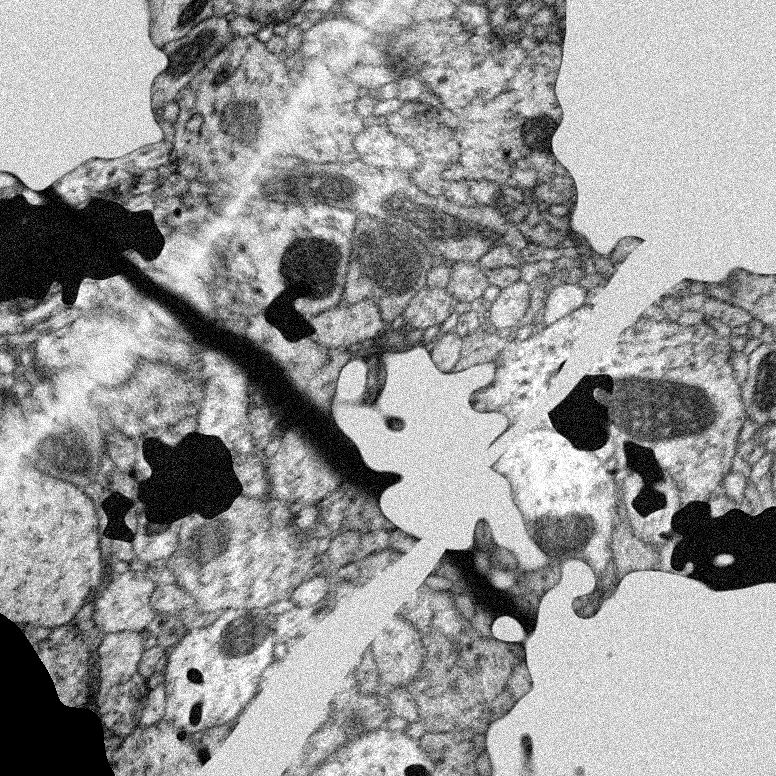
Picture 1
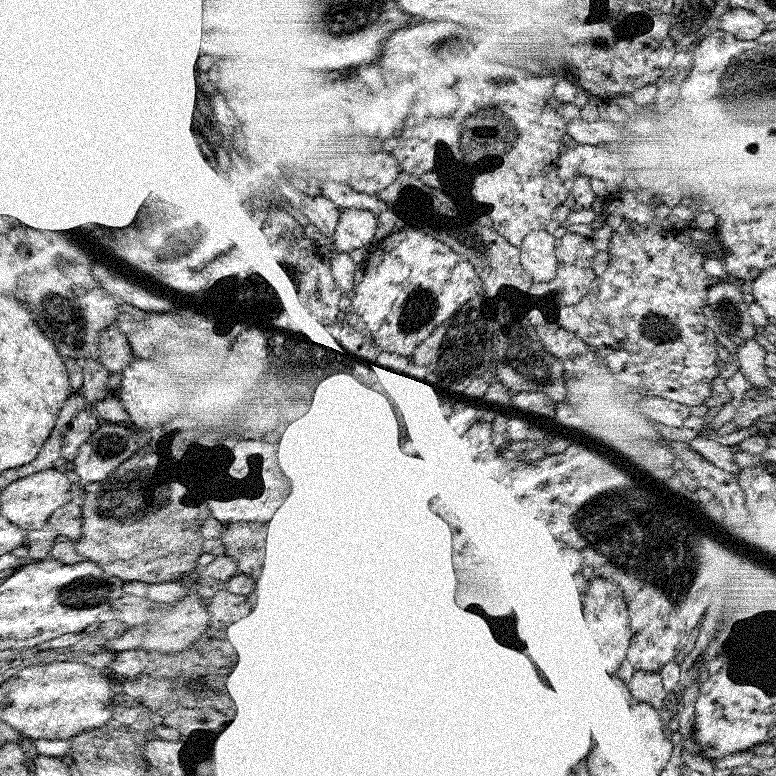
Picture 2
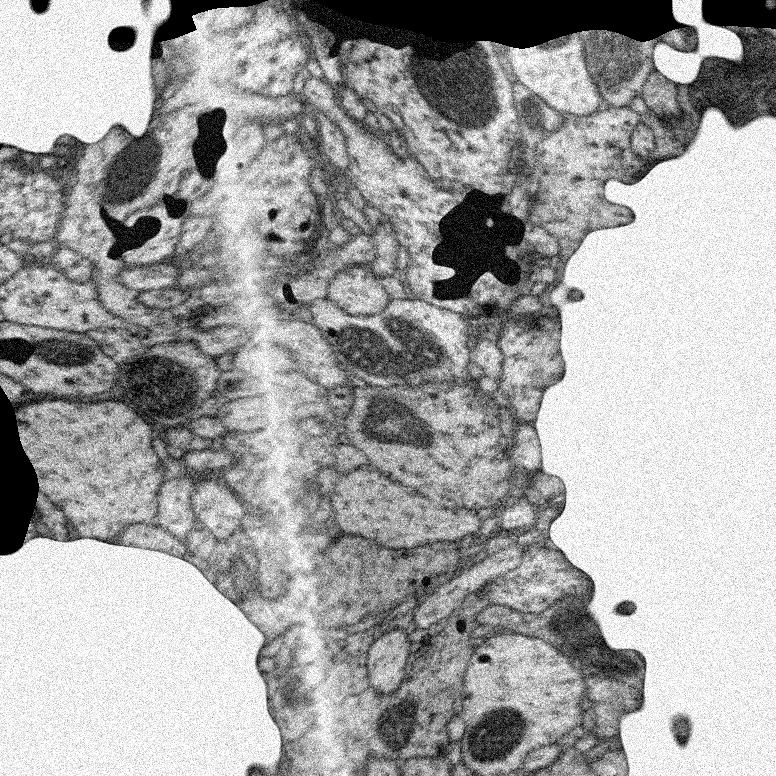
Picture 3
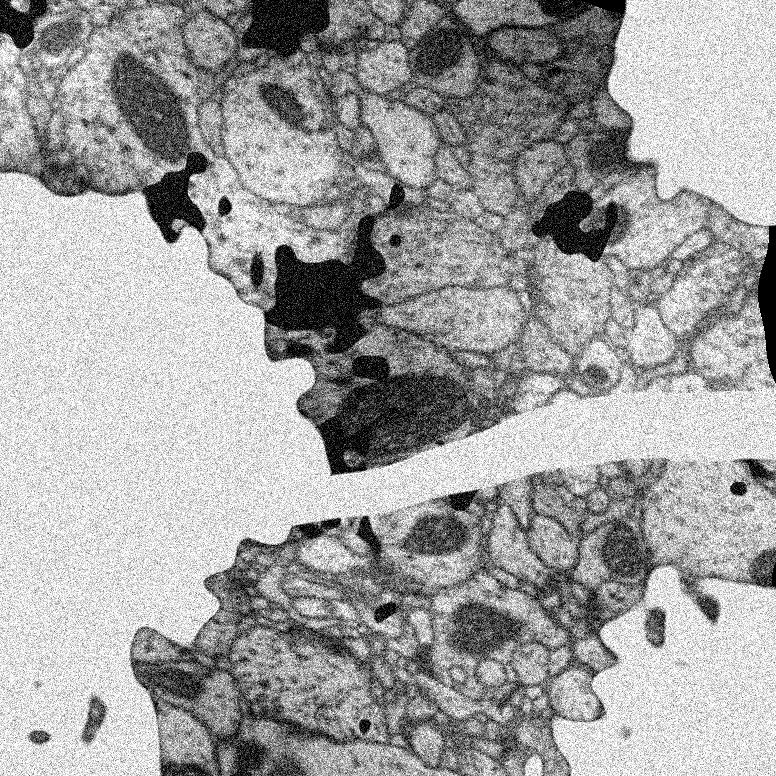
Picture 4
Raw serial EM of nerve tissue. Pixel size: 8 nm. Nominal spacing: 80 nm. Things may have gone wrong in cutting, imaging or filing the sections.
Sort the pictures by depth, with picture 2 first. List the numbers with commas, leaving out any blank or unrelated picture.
2, 1, 4, 3

